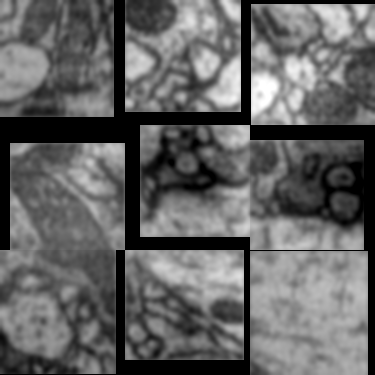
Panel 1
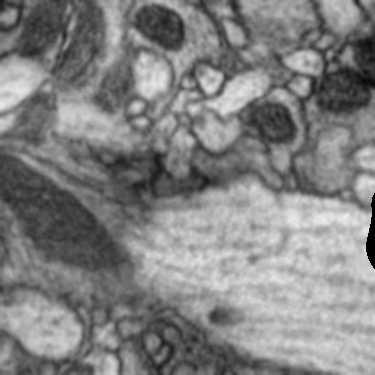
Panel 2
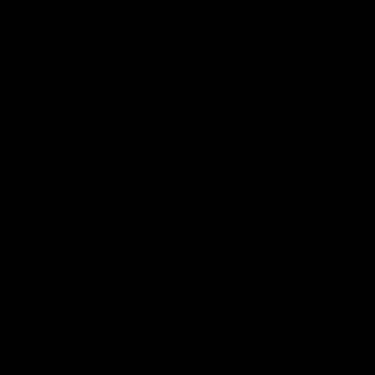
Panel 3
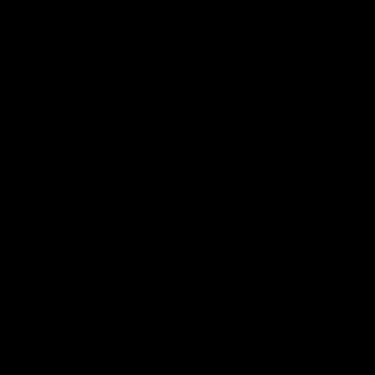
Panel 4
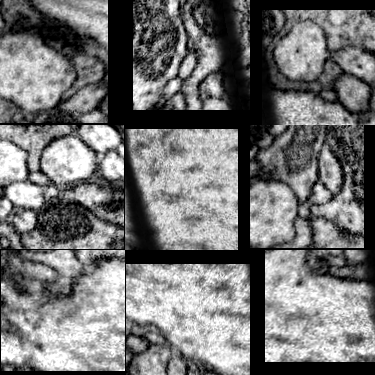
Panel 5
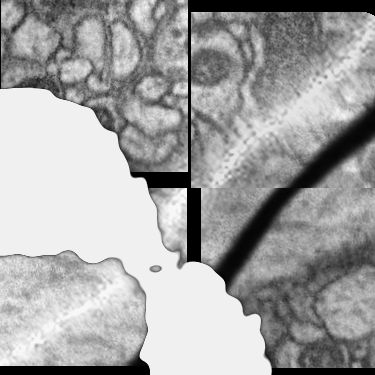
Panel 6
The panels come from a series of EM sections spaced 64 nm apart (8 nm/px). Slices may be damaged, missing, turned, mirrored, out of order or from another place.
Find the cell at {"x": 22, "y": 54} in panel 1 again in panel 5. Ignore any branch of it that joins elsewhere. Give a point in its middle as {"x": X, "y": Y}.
{"x": 263, "y": 213}

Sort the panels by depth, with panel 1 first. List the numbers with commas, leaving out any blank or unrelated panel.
1, 2, 5, 6

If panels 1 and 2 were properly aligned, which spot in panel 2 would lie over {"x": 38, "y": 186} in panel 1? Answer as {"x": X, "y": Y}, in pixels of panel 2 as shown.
{"x": 6, "y": 170}

